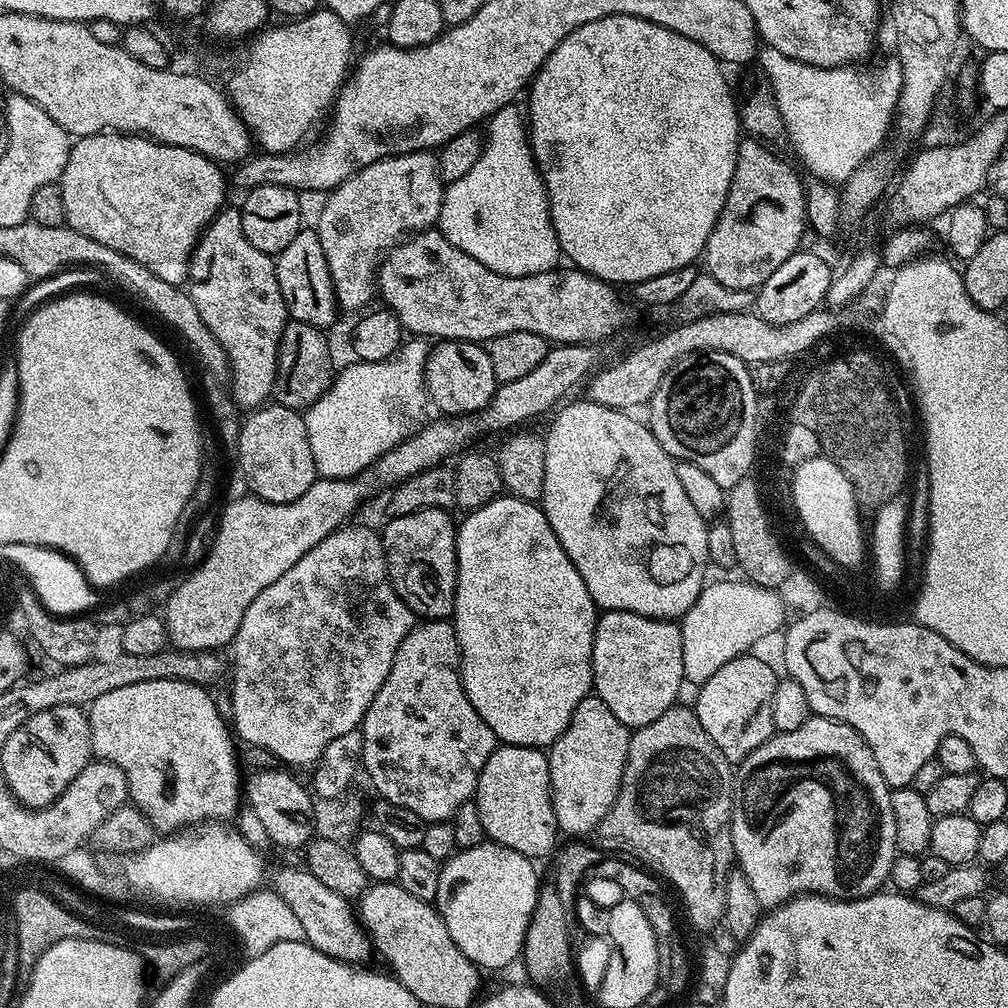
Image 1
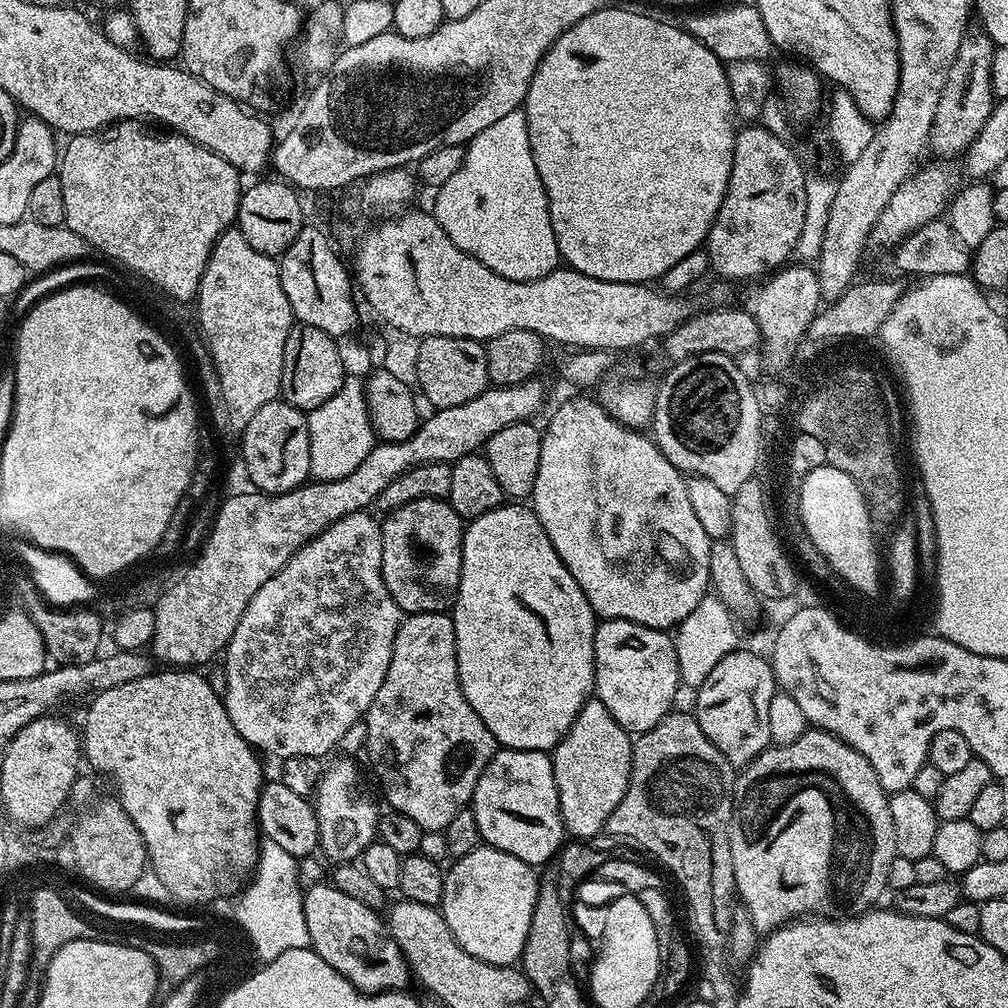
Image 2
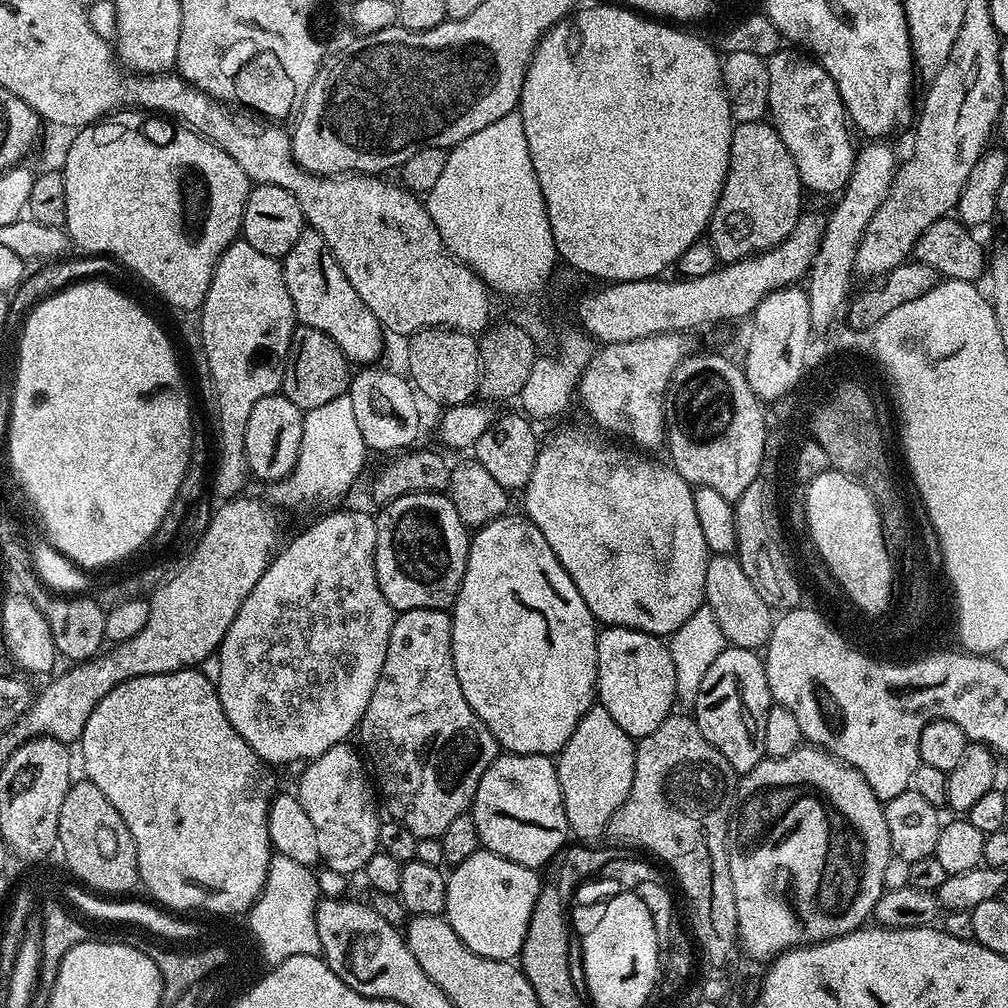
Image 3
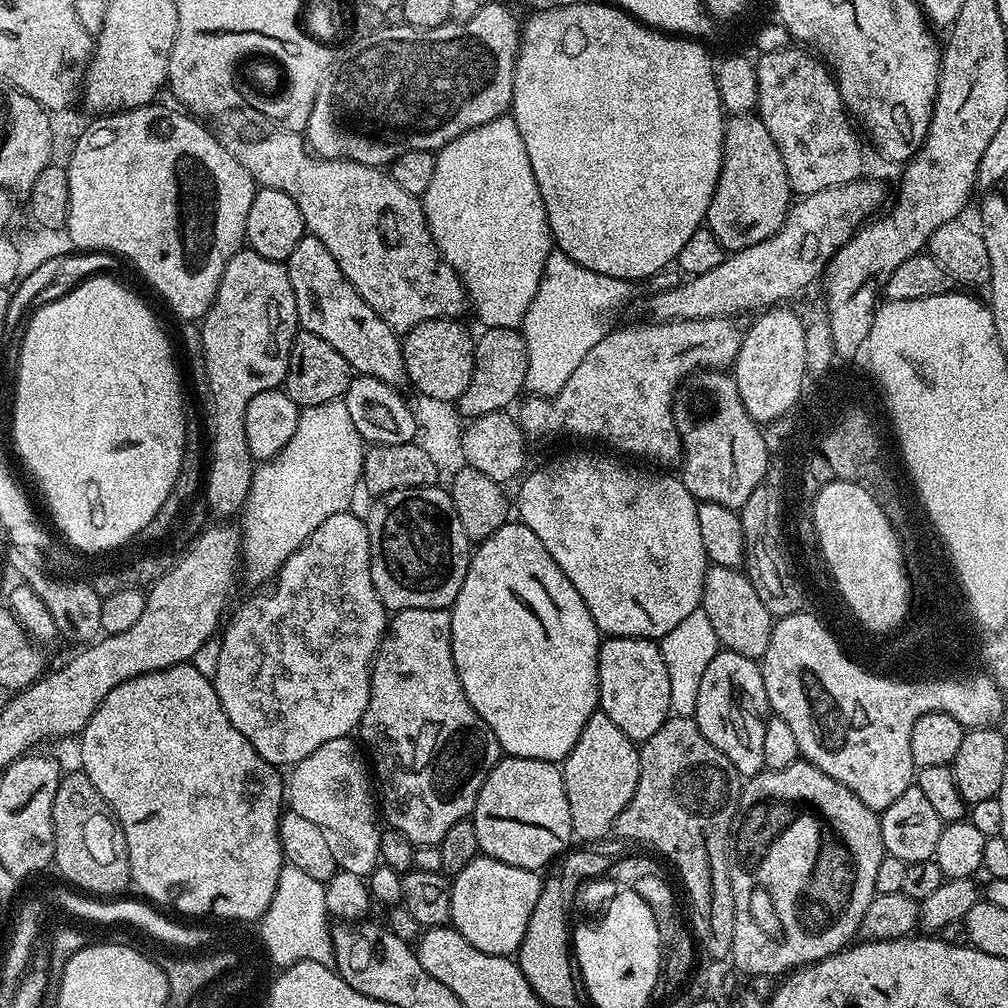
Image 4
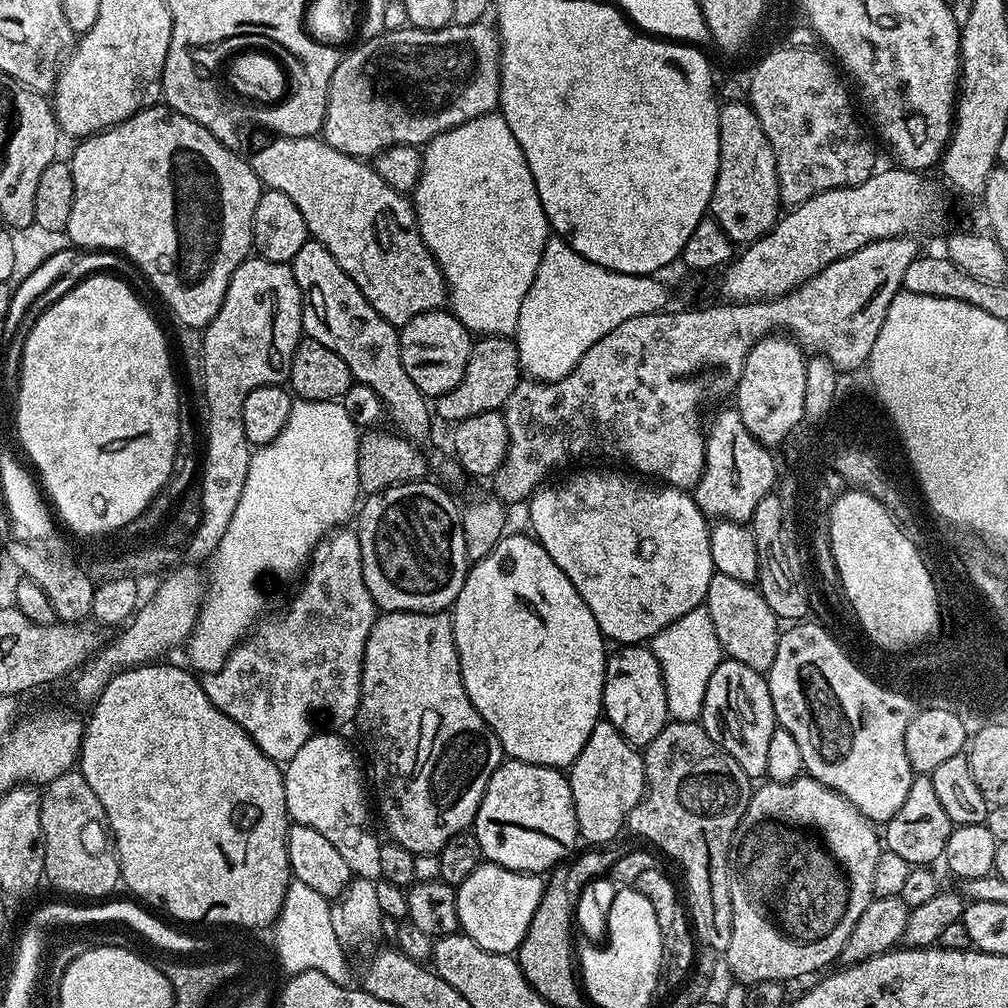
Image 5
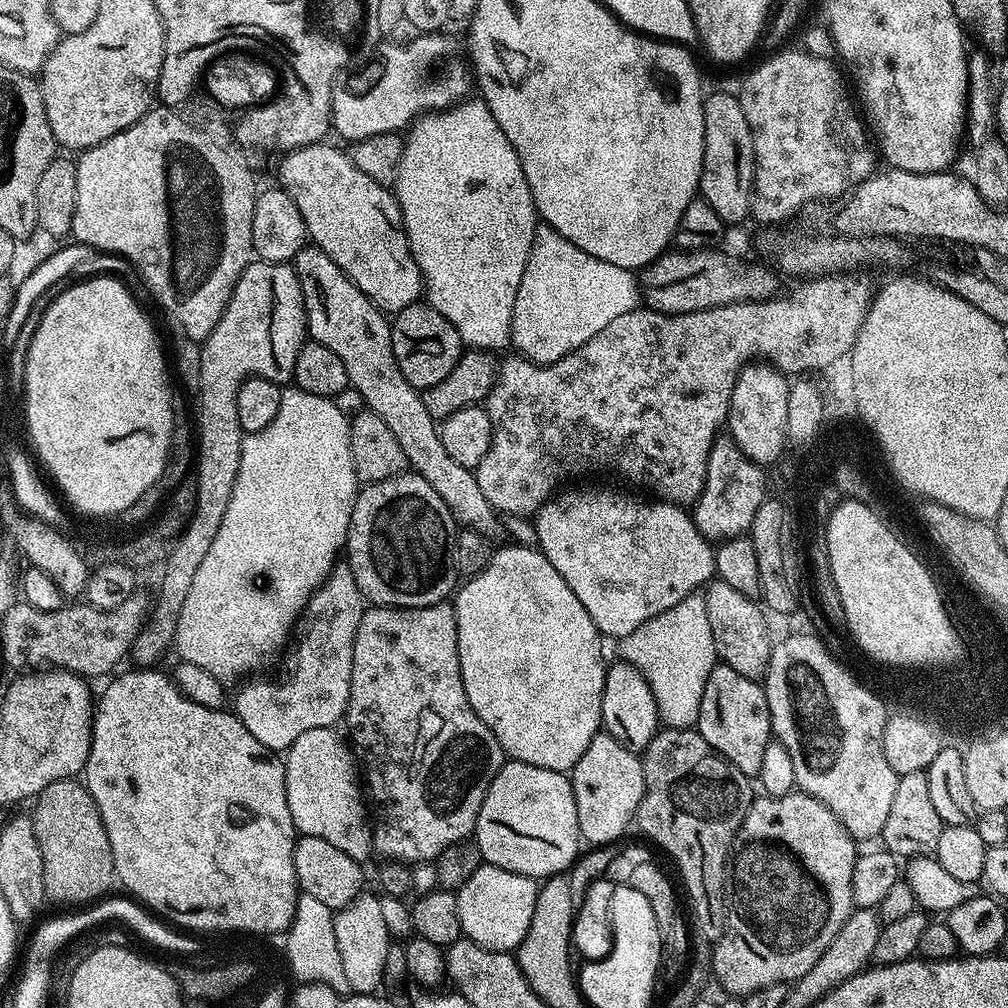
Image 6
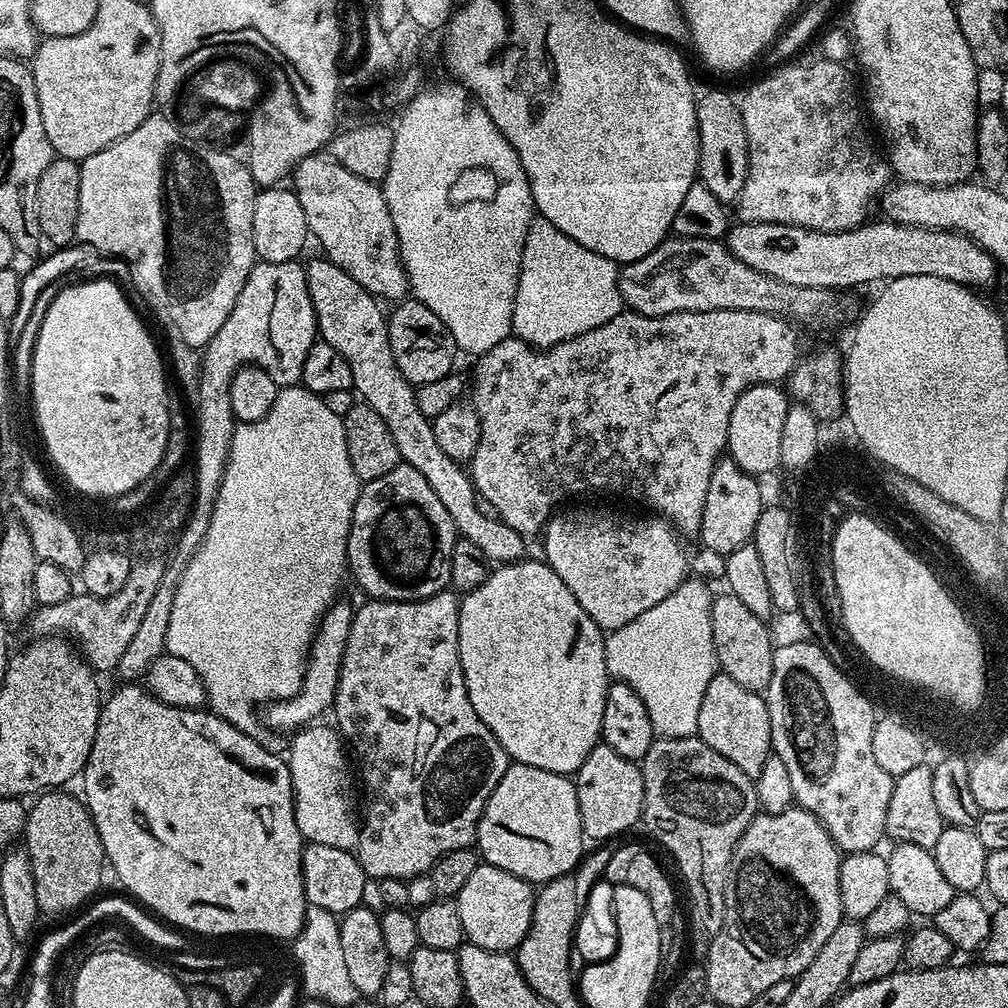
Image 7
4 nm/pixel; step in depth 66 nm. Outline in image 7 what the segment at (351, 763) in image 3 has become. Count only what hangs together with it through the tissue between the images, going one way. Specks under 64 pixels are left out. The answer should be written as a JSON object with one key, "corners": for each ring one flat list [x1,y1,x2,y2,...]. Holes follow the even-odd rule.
{"corners":[[313,722,297,731,288,753,295,821,307,843,353,851,360,840,360,814,354,798,352,767,345,741,335,727]]}

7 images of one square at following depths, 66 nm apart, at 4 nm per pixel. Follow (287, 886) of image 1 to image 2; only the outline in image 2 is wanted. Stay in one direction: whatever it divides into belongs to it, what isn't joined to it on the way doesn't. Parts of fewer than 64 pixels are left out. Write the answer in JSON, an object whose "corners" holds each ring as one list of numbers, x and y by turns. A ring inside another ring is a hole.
{"corners":[[312,882,304,892,304,913,306,914,306,930,310,930,310,947,326,962,326,966,334,966,342,978,346,978,361,992,399,992,410,984,408,963,400,952,398,942,388,934,385,917,379,911,362,902,358,898,350,898,342,890,338,890,331,882]]}

